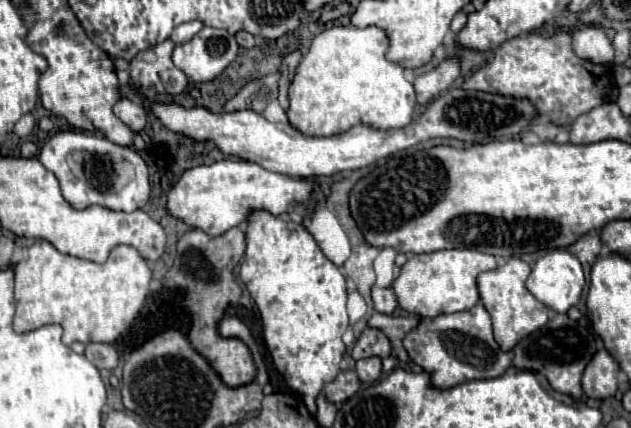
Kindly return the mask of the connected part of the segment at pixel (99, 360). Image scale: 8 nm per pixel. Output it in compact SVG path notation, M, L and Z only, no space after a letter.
M88 343L84 355L98 369L112 371L118 365L118 353L116 353L116 349L112 345L106 345L106 343Z

